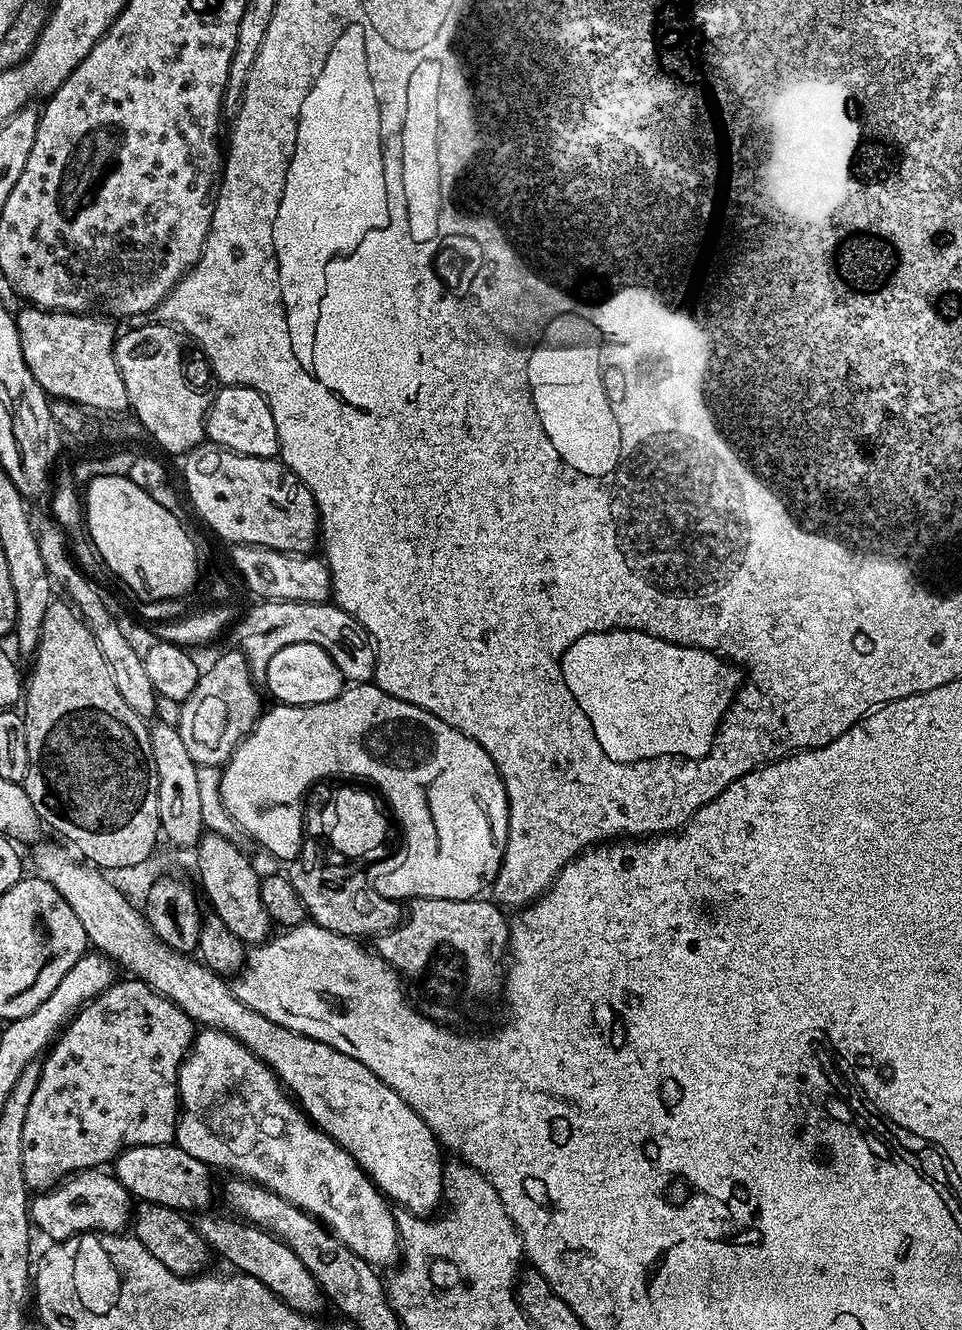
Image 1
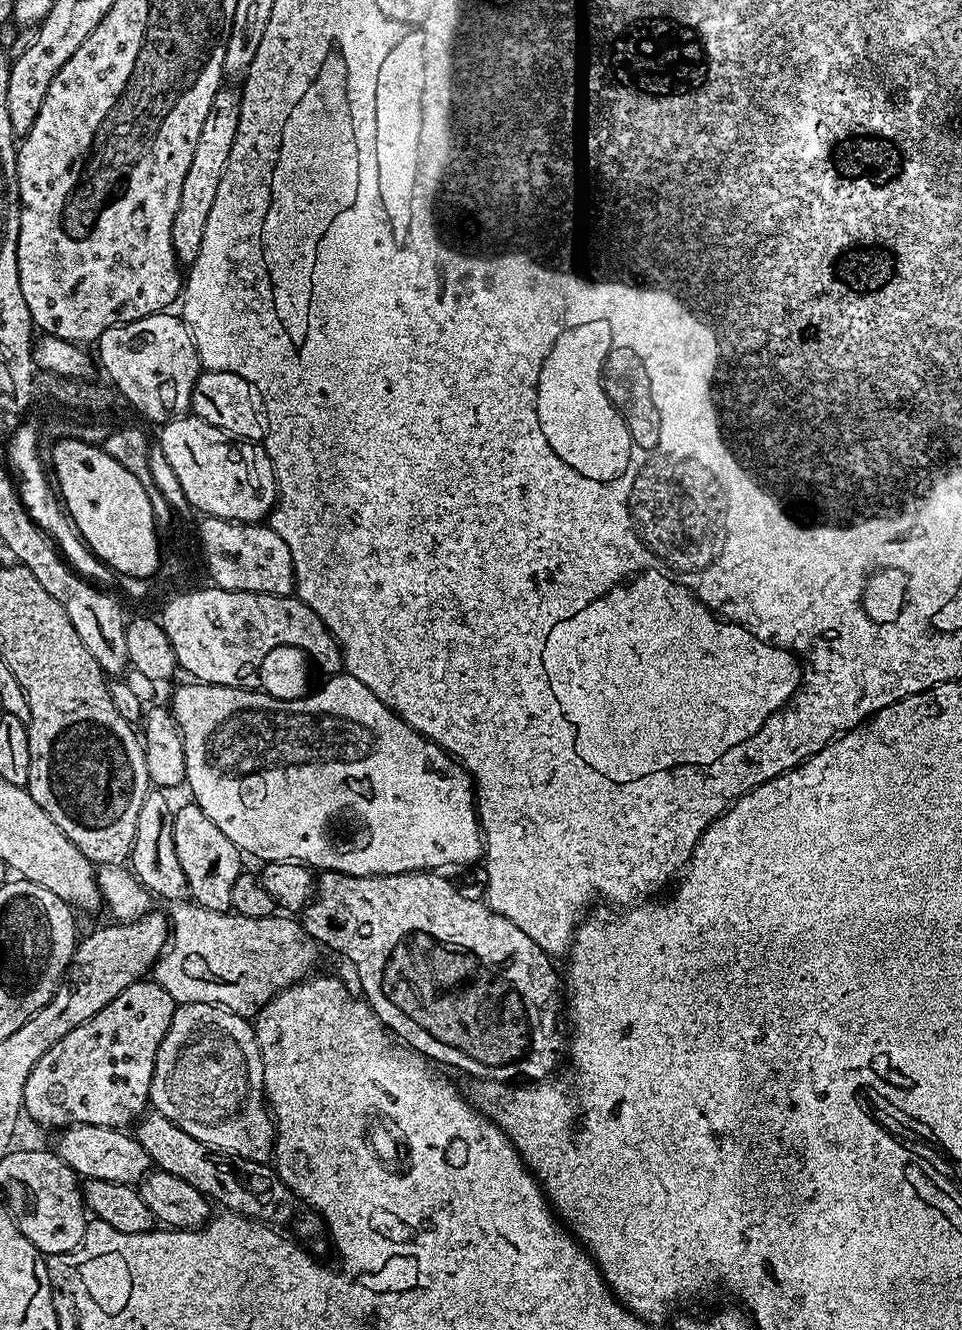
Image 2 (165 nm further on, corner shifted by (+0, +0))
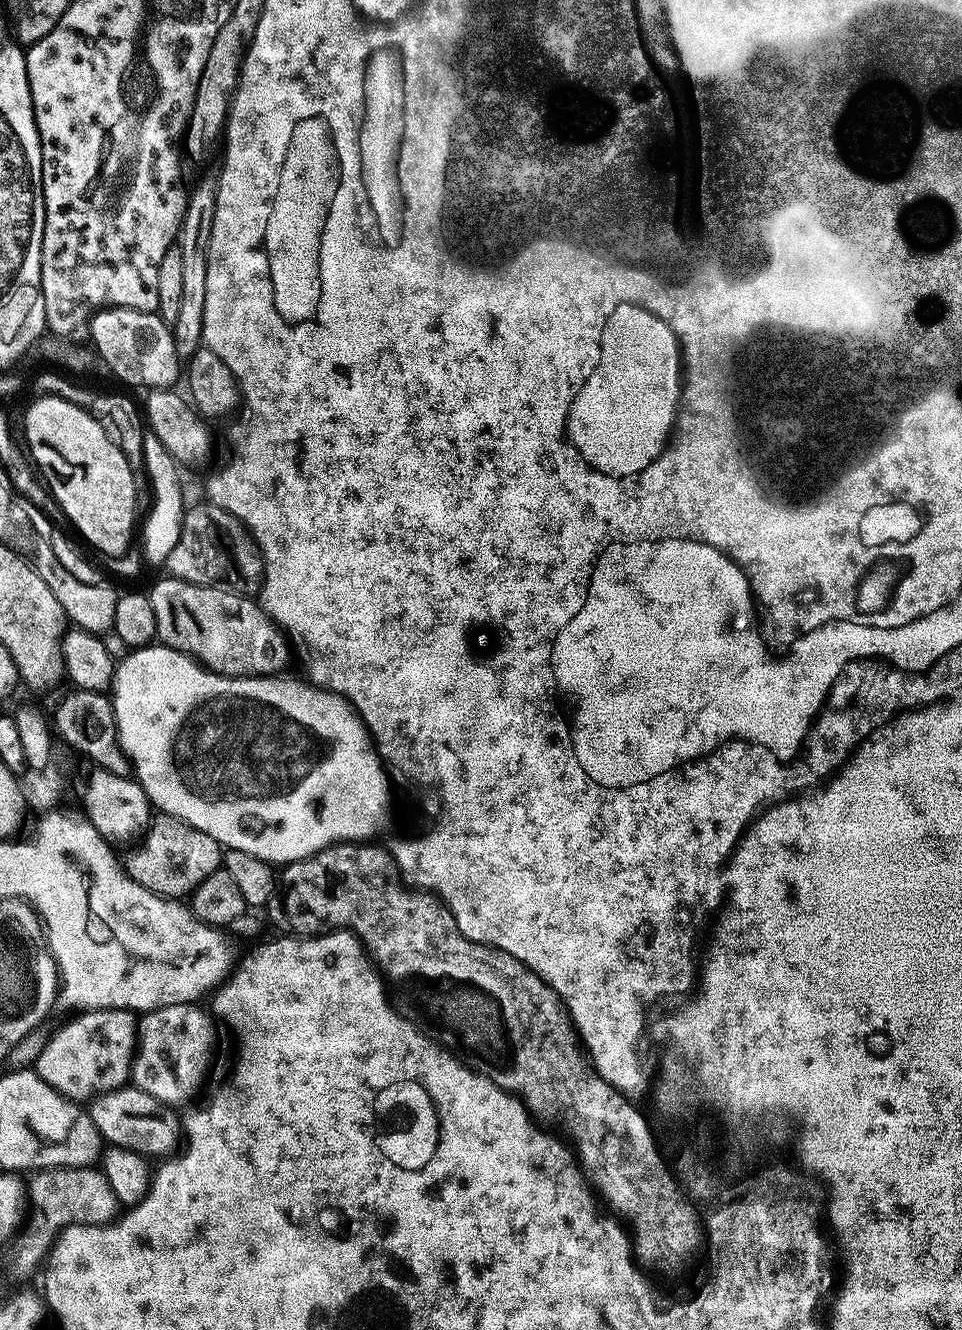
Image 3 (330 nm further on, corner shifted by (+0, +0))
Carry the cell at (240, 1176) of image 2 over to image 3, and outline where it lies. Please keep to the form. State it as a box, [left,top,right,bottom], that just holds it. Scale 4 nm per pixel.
[87,1086,182,1158]

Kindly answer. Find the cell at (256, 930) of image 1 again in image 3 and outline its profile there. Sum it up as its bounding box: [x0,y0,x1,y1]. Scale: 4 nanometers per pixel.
[122,814,222,898]

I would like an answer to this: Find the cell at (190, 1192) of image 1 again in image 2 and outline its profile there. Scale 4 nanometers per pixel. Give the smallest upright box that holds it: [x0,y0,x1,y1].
[54,1124,153,1185]

